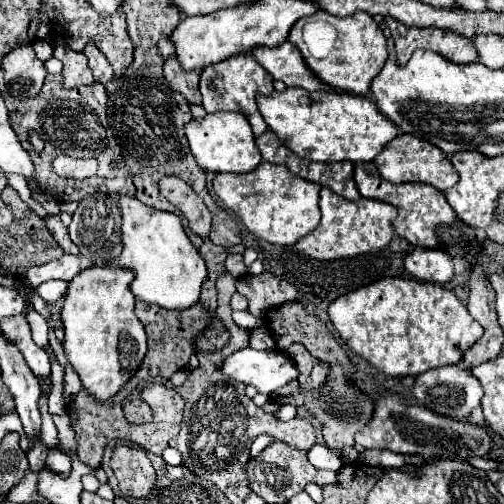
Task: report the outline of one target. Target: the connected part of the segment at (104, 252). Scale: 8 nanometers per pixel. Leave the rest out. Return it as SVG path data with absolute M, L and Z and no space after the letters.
M97 192L85 196L69 224L69 236L79 252L95 266L127 268L135 274L129 290L137 300L157 304L165 310L187 310L199 302L207 268L189 242L177 214L153 210L137 198Z

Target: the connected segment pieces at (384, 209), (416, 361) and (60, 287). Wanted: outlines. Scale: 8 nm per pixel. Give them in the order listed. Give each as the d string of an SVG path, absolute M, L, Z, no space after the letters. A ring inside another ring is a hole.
M321 188L319 194L319 208L321 208L321 222L319 226L301 238L295 246L303 254L315 258L315 260L339 260L339 258L351 258L357 254L367 254L375 250L383 250L391 238L393 238L393 220L397 218L397 208L389 206L387 202L377 202L371 198L361 198L357 202L345 200L343 196L337 196L329 188Z
M383 278L375 284L357 288L349 294L339 296L327 308L333 326L337 328L341 340L363 360L375 366L379 372L399 378L417 376L431 368L457 364L467 348L471 348L479 338L483 328L475 322L463 302L447 288L431 282L419 282L413 278Z
M47 280L37 286L39 296L43 296L45 300L51 300L51 302L57 302L65 294L65 290L67 290L67 282L63 282L63 280Z

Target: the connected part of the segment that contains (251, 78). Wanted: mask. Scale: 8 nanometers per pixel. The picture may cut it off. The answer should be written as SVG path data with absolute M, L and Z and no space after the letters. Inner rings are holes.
M231 56L229 60L209 64L201 72L201 82L199 90L203 96L203 106L207 112L219 112L219 110L229 110L229 112L239 112L247 116L249 124L253 126L253 134L259 136L267 130L267 124L257 108L257 94L271 94L273 88L273 78L271 74L259 66L251 56Z

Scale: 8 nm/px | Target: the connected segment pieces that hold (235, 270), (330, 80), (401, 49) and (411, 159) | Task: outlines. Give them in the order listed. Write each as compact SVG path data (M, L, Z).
M229 254L225 260L225 268L231 276L239 276L247 272L247 266L243 264L243 256L241 254Z
M319 12L319 22L325 22L323 28L327 28L327 32L323 30L323 34L327 34L327 52L323 54L313 54L307 46L307 42L303 40L303 28L311 18L301 18L297 20L297 24L291 28L289 32L289 42L295 44L307 64L307 68L327 86L349 92L349 94L361 94L361 96L369 96L371 90L371 80L379 74L379 68L385 64L385 56L387 56L387 48L385 48L385 36L381 32L381 28L377 26L377 22L365 14L365 12L355 12L353 16L347 18L339 18L333 16L329 12Z
M391 16L385 18L385 24L389 26L391 38L395 40L399 64L407 64L417 48L433 50L455 64L469 64L477 60L477 50L473 48L471 40L457 32L441 28L413 28Z
M403 134L403 136L397 136L395 140L391 140L391 144L387 144L387 148L373 162L375 162L381 178L387 182L393 182L393 184L425 182L443 192L443 190L451 188L453 184L457 184L457 180L459 180L455 168L451 166L451 160L445 152L441 152L437 146L433 146L425 140L419 140L415 136L409 136L409 134Z

